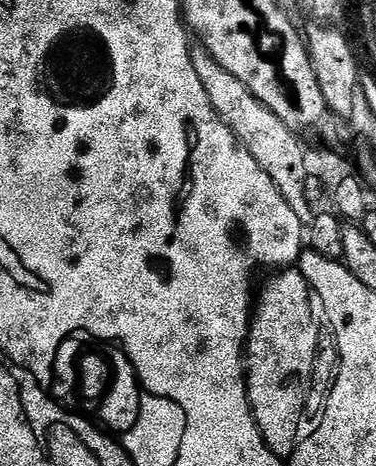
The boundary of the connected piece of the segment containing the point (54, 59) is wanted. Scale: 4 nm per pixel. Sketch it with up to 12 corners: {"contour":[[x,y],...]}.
{"contour":[[94,27],[46,47],[38,91],[58,111],[114,92],[114,51]]}

